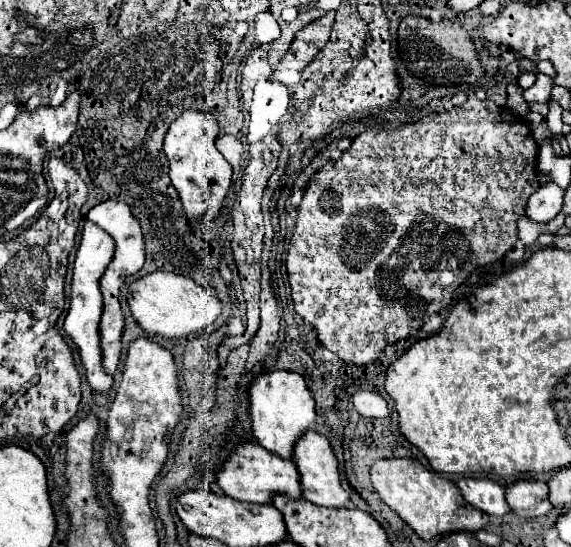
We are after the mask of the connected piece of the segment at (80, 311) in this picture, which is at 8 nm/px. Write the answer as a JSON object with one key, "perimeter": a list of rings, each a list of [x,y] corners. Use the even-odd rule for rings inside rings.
{"perimeter":[[[86,220],[82,238],[80,238],[80,246],[76,252],[70,310],[64,320],[64,330],[78,346],[82,364],[86,368],[86,378],[96,392],[108,392],[114,384],[112,376],[106,374],[106,370],[102,370],[102,344],[98,338],[98,322],[102,318],[102,306],[104,306],[102,292],[100,292],[100,278],[102,278],[106,266],[110,264],[110,258],[114,258],[114,238],[110,238],[100,226],[94,226],[94,222]]]}

